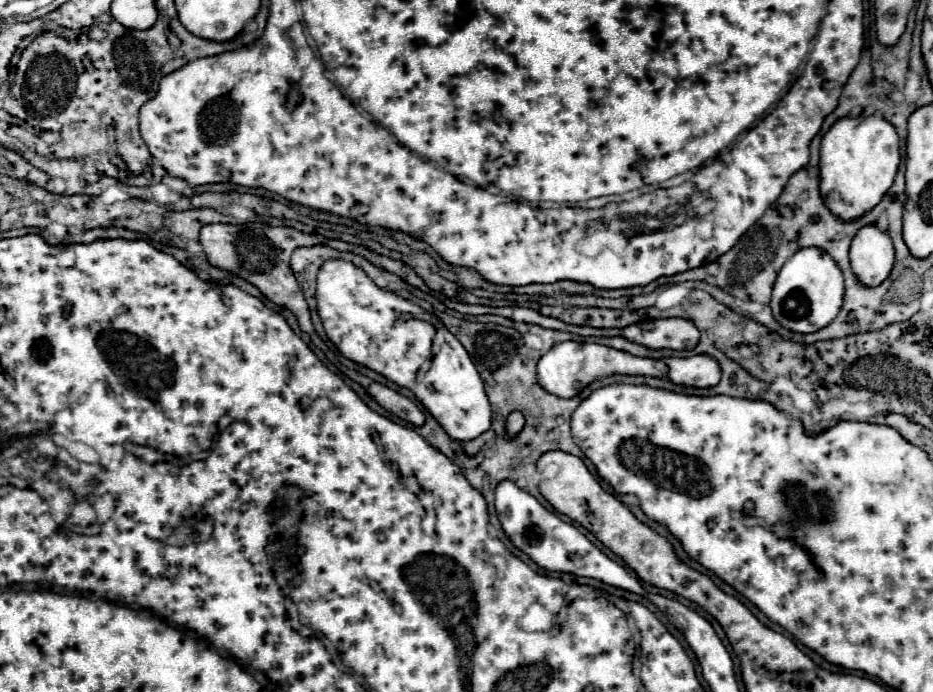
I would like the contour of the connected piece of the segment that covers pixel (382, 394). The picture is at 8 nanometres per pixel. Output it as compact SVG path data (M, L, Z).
M373 382L367 388L367 391L385 410L393 412L395 416L399 416L401 420L405 420L405 422L409 422L413 426L423 426L425 416L409 398L405 398L399 392L391 390L391 388L383 386L383 384L377 384L377 382Z

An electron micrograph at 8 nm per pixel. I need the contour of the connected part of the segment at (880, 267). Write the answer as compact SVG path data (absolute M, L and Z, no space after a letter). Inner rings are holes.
M867 224L853 236L849 256L859 280L875 286L889 276L895 260L895 248L889 232L877 228L875 224Z

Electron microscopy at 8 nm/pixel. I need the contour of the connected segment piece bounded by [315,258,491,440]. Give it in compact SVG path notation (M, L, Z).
M331 258L319 268L315 298L325 334L341 354L357 364L387 374L385 378L397 386L403 384L403 388L409 388L451 438L473 440L491 426L491 406L483 380L463 344L447 330L443 346L433 354L431 347L436 328L418 319L403 320L407 314L415 316L417 312L425 312L423 308L395 292L375 286L361 268L343 258Z

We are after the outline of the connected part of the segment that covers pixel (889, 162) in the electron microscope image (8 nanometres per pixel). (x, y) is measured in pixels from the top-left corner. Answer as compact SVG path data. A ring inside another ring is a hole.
M877 114L839 118L821 140L821 196L831 212L843 220L863 216L891 188L899 162L899 136L889 120Z

